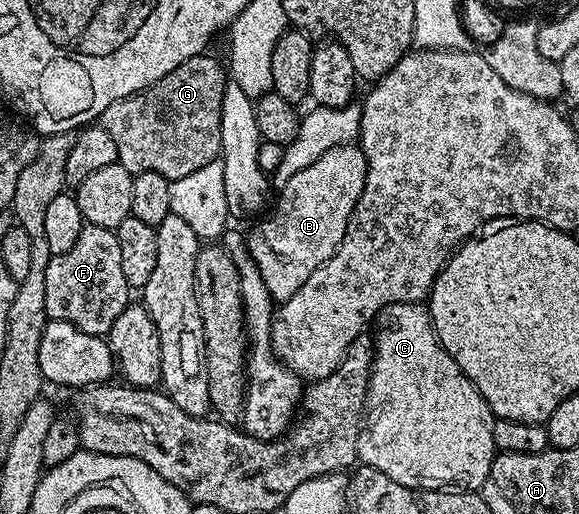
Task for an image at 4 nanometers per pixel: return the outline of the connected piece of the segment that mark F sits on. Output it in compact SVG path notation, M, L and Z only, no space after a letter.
M85 225L70 252L52 255L46 264L46 312L49 319L66 321L84 333L104 336L130 304L130 287L122 272L118 236L110 228Z

